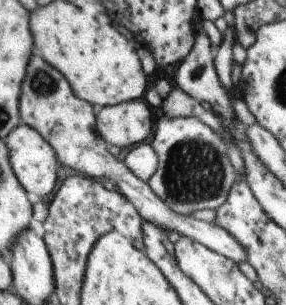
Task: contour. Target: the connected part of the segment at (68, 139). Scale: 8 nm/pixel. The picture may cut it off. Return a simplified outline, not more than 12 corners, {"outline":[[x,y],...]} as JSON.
{"outline":[[30,58],[20,120],[59,165],[110,178],[141,218],[236,264],[243,246],[213,222],[172,212],[110,155],[95,108]]}

